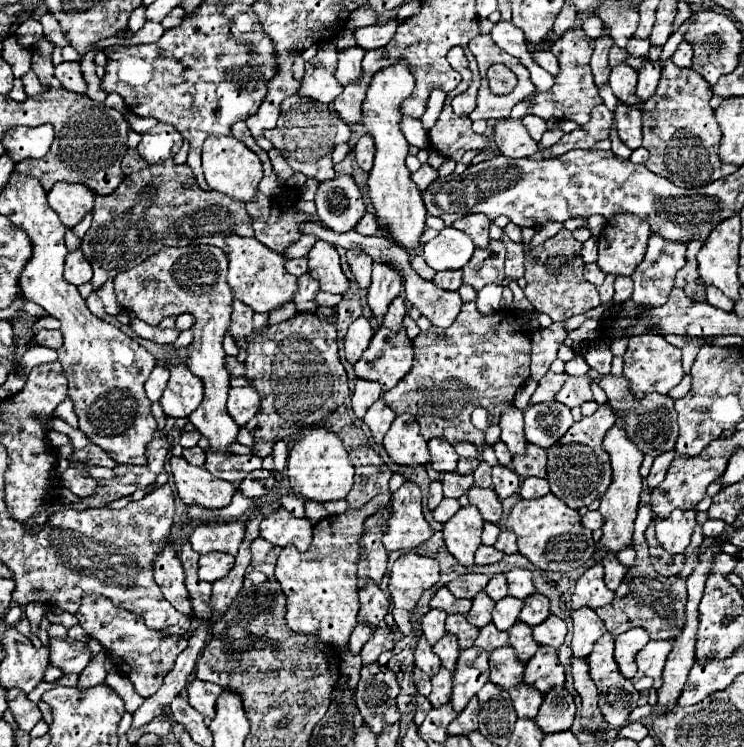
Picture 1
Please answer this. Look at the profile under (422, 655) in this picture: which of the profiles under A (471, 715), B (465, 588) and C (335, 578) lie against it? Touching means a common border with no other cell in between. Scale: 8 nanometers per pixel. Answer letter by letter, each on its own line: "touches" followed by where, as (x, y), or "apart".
A: apart
B: apart
C: apart

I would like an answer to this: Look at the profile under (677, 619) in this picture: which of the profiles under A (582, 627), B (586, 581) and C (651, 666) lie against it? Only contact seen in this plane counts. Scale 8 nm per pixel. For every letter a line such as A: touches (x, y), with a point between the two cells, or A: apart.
A: touches (601, 620)
B: touches (607, 604)
C: touches (662, 639)

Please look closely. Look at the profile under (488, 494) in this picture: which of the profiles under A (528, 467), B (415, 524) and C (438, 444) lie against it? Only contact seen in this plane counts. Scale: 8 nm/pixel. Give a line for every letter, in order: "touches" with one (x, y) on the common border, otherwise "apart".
A: apart
B: apart
C: apart

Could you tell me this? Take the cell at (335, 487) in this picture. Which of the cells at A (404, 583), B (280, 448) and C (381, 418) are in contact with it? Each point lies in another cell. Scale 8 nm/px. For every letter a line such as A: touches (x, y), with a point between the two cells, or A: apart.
A: apart
B: touches (286, 461)
C: apart

